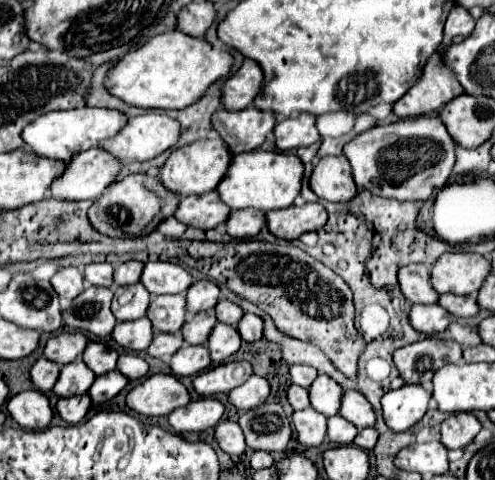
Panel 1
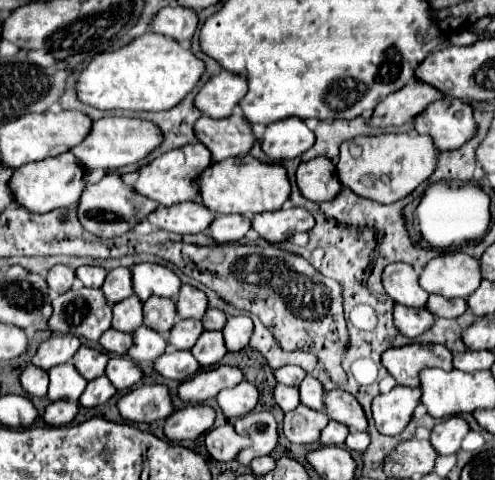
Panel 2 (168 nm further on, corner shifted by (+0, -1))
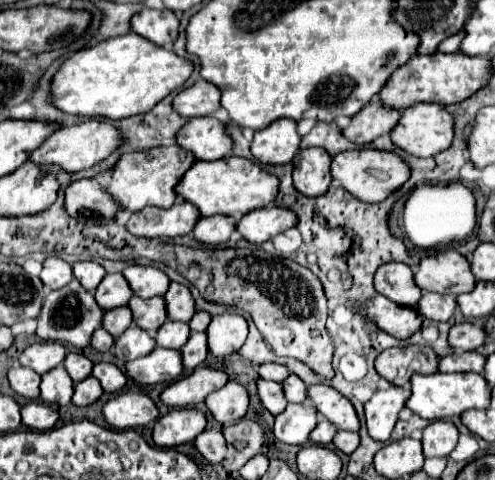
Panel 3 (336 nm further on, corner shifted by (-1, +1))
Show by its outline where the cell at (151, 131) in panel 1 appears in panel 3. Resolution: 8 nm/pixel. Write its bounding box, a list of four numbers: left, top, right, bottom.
[29,122,117,172]

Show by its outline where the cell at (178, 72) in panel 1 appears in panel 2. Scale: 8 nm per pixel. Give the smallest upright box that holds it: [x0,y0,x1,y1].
[78,32,204,110]

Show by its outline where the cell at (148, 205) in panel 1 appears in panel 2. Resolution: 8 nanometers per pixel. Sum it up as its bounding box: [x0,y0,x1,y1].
[78,172,158,238]

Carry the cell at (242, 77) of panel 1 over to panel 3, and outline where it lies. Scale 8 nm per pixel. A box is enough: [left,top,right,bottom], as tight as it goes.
[173,80,221,120]

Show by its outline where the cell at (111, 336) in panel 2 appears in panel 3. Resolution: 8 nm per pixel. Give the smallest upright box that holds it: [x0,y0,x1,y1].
[91,328,113,352]

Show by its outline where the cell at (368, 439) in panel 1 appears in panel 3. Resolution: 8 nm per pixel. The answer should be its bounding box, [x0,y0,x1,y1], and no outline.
[333,430,359,454]

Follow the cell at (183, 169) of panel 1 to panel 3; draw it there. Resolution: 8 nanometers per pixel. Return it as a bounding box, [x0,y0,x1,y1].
[105,146,195,212]

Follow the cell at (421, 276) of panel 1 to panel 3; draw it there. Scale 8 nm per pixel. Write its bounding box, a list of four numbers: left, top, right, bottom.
[373,262,421,306]

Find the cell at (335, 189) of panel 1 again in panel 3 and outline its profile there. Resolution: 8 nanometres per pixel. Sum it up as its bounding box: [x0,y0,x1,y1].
[293,148,331,198]

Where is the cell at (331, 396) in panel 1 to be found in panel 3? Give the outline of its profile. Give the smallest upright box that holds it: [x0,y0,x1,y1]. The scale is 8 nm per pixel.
[281,374,307,402]

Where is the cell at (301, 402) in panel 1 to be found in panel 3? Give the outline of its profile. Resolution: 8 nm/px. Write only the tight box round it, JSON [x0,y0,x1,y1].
[255,378,287,416]

